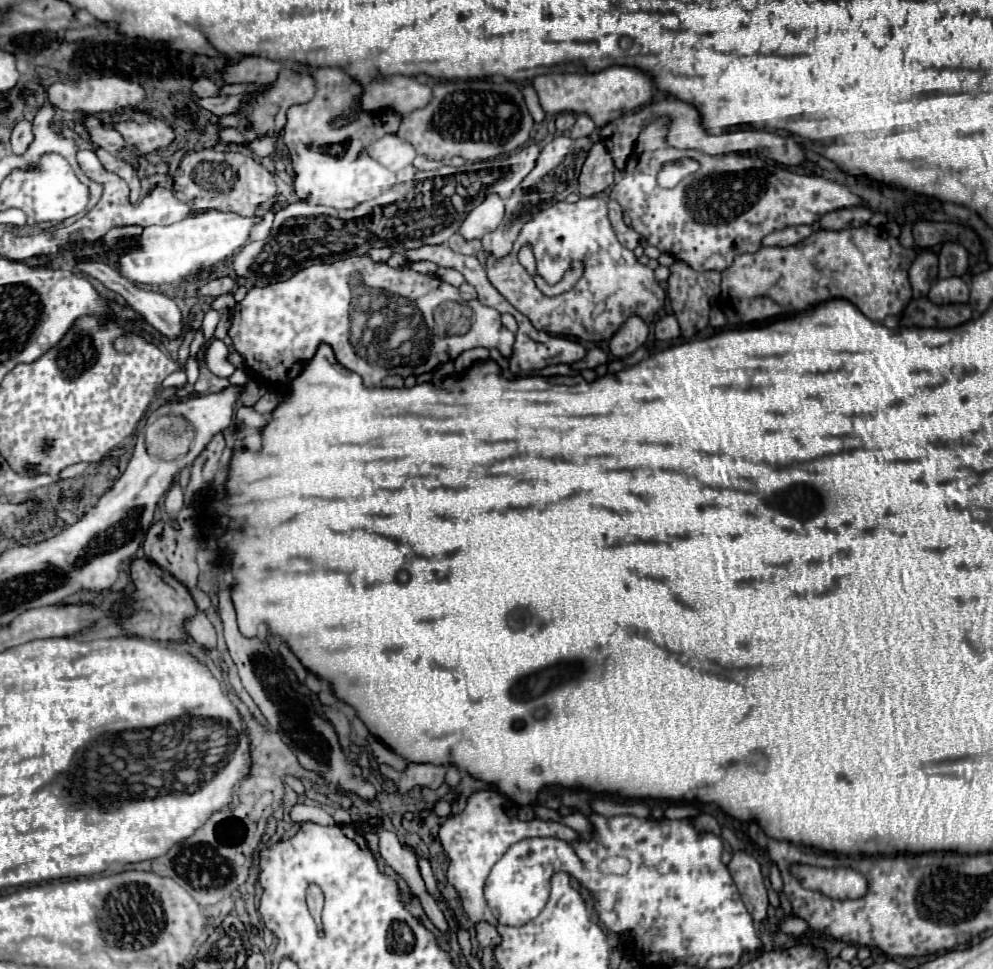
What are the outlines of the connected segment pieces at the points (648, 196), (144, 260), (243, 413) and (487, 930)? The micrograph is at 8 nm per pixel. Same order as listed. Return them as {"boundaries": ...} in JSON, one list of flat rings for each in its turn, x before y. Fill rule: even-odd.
{"boundaries":[[[657,118,641,130,623,178,611,190,611,198,621,204,631,218,633,230,639,232,647,244,687,262,695,270,723,272,735,256,759,250,763,236,769,232,787,226,815,224,831,210,859,204,859,196,837,182,819,176,799,176,755,154,709,156,697,150,675,150,665,142,667,126,667,118],[683,156,697,160,701,168,683,178,675,188,657,186,661,160,677,160]],[[209,210,203,214,183,218,181,222,169,226,145,226,143,232,131,240,129,248,123,254,119,254,119,272,127,280,141,284,163,286,179,282,201,270,209,270,217,262,223,262,235,252,239,252,241,246,245,246,251,228,259,220,259,216,239,218,239,214]],[[239,406,235,410,235,418,239,422,243,422,243,426,249,426,249,428,263,428,267,424,267,414,259,414,253,406]],[[479,922,479,924,475,926,475,930,477,930,477,940,479,940,479,944,481,944,483,948,485,948,485,946,497,946,497,944,501,942,499,932,497,932,491,924]]]}

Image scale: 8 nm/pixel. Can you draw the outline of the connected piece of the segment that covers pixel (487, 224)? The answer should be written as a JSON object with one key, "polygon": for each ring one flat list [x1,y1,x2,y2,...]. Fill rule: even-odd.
{"polygon":[[487,194,487,198,475,210,471,210,465,222,461,224,459,228,461,236,465,240,483,238,487,232,499,226,499,222,503,220,503,212,505,212,503,200,497,194]]}

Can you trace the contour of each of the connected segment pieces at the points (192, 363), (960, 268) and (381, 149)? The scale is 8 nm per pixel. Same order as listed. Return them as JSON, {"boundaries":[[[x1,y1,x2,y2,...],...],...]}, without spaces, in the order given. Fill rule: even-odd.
{"boundaries":[[[189,356,189,360,187,360,187,378,189,378,189,382,187,382,187,388,189,388,189,390,193,388,193,384,195,384,197,376,199,376,199,360]],[[945,242,939,250,939,278,963,276,967,272,967,250,955,242]],[[391,134,371,142,363,152,389,170,401,170,407,164,411,164,415,158,413,146,409,146,407,142,403,142,401,138,395,138]]]}

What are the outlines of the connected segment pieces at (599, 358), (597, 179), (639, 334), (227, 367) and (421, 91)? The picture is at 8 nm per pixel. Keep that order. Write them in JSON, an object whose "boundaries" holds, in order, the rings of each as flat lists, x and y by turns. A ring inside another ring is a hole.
{"boundaries":[[[595,346,595,348,591,348,591,350,587,352,585,362,587,362,587,368,595,368,595,366,599,366,599,364,605,364,605,362,607,362,607,354,603,352,603,348]],[[595,142,579,174,579,194,595,196,613,184,613,160,601,142]],[[629,316,609,340,609,350,617,358,625,358,633,354,639,346,643,346,647,336,649,336,649,326,639,316]],[[213,338,209,342,209,346,207,346,207,350,201,356,205,358,207,368,211,372,219,374,219,376,227,376,229,378,233,374,233,370,235,370,235,366,229,362,229,348,227,348,227,344,223,340]],[[387,76,377,78,363,86,363,94,357,108,363,112,377,112,381,108,391,108,399,116,411,114,411,110,427,106,431,100,431,88,419,84,409,76]]]}

